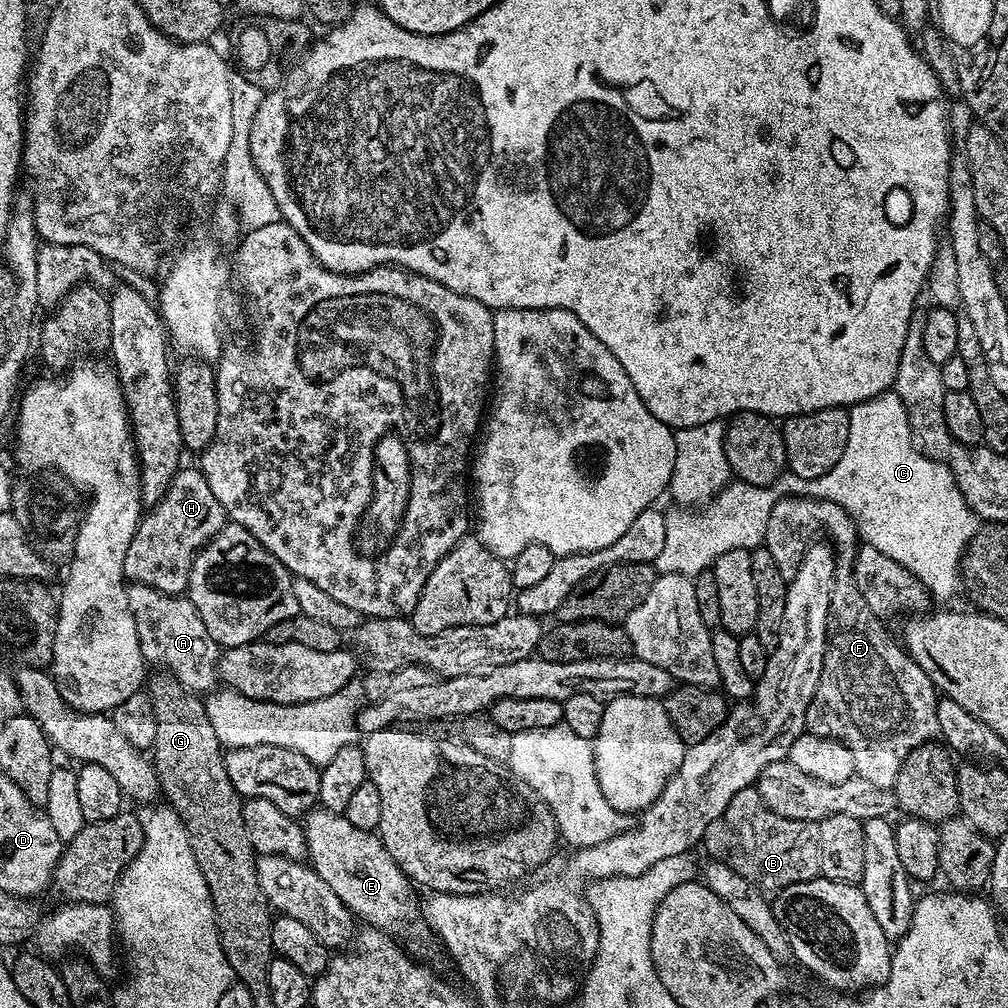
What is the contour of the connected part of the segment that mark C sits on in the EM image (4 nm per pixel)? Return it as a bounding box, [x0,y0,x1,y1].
[654,390,978,601]

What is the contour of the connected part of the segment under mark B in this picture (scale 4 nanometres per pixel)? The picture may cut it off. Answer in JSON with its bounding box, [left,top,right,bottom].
[702,786,820,894]

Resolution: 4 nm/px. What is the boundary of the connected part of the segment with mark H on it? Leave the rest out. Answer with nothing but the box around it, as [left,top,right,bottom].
[125,466,225,596]

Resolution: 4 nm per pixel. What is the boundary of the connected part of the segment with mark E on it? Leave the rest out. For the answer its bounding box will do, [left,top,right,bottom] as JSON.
[302,807,434,958]

